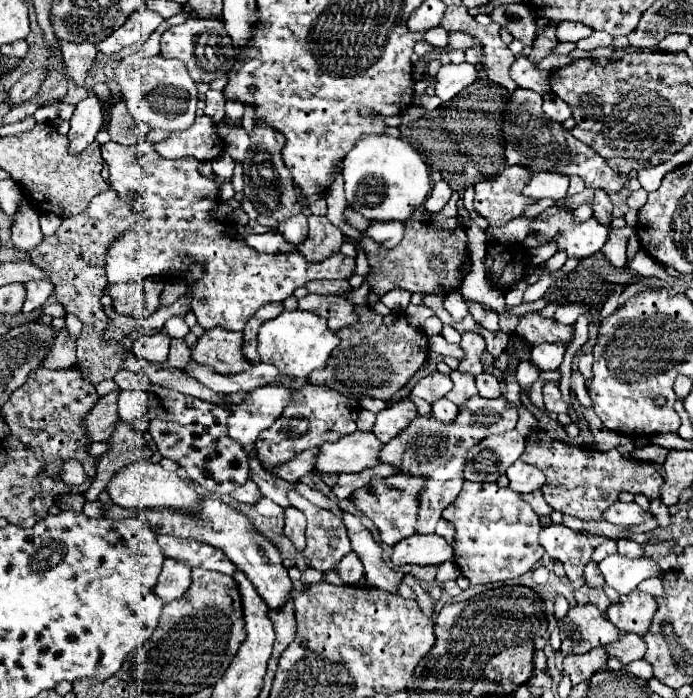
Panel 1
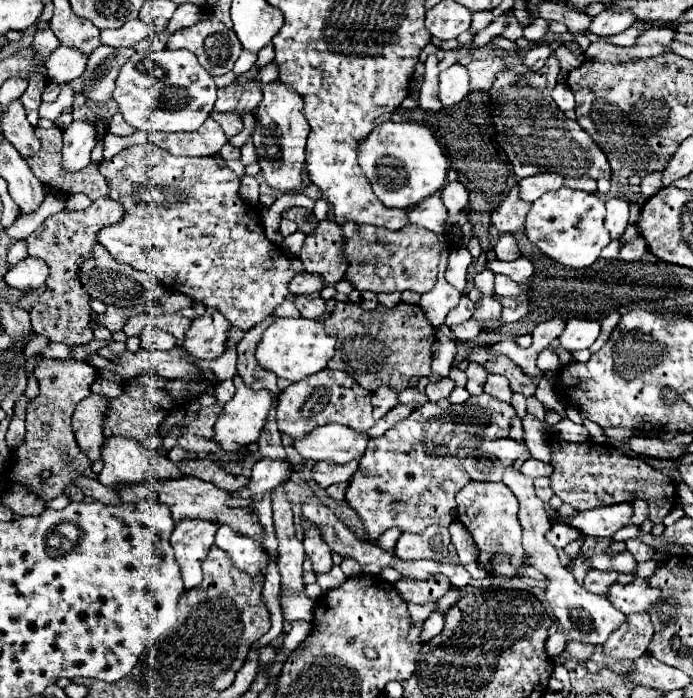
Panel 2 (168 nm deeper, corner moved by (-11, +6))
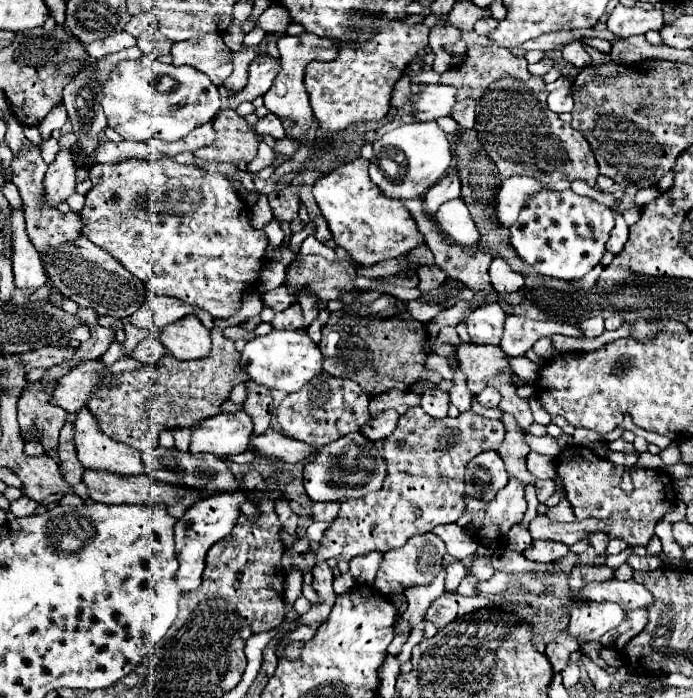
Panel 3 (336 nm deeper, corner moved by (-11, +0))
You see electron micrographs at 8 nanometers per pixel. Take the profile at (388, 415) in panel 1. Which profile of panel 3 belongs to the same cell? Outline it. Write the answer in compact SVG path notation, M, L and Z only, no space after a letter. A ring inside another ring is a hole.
M384 410L376 418L370 418L360 428L360 432L370 440L382 440L382 438L388 438L388 434L394 432L396 422L398 422L398 412L396 410Z

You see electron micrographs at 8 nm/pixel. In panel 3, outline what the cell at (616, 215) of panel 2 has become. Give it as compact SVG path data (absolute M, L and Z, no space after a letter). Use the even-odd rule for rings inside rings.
M616 212L614 216L616 216L616 226L612 230L610 240L606 242L606 250L612 252L612 254L620 254L624 244L626 244L626 240L628 240L628 226L626 226L626 222L624 222L620 212Z

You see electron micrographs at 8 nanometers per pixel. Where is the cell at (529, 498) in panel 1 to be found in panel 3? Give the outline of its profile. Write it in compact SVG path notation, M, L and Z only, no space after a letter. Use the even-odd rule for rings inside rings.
M536 480L536 492L538 492L540 502L546 502L546 498L554 494L554 490L556 490L556 486L552 480Z

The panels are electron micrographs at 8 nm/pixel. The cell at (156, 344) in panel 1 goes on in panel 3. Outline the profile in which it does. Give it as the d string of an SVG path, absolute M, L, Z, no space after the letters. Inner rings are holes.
M146 336L132 352L132 358L136 358L142 364L156 364L162 356L166 354L164 346L154 338L154 336Z

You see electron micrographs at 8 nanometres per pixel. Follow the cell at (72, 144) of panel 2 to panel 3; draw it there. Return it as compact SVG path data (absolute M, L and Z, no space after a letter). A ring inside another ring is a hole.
M72 150L58 152L56 160L48 166L44 176L44 206L58 208L70 194L74 194L76 186L76 160Z

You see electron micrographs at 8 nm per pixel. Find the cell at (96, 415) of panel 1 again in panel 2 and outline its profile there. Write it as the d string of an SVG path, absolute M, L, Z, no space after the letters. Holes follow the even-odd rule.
M92 394L76 406L72 416L72 428L76 434L78 446L86 456L96 462L100 458L100 448L104 446L104 416L108 416L106 404L110 398L102 394Z

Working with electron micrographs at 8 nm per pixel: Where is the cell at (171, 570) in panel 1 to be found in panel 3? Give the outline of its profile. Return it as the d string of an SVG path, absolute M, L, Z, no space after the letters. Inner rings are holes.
M244 492L218 494L218 496L202 500L202 502L196 502L196 506L188 508L188 512L184 512L184 518L178 520L178 524L176 524L176 558L180 562L180 568L176 572L176 582L184 592L196 590L200 586L206 550L230 534L230 530L234 528L234 524L240 516L238 506L244 500L248 500L248 496Z

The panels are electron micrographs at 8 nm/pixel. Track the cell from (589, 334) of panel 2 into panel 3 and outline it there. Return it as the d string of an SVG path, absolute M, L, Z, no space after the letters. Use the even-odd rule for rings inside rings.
M594 316L594 318L584 320L580 326L582 326L582 332L584 332L586 338L596 338L596 336L600 336L604 332L604 318Z

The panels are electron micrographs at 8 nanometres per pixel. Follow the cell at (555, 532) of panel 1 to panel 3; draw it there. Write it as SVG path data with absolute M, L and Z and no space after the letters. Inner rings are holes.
M534 540L528 544L528 548L522 552L532 562L556 562L568 552L568 546L560 542L548 542L548 540Z

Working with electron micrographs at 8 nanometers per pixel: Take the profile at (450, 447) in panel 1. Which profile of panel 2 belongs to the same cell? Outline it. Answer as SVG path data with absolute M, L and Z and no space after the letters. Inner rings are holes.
M484 392L448 408L426 402L384 436L372 438L346 492L346 500L362 518L366 536L378 538L392 526L416 534L432 524L450 526L456 518L454 496L470 482L462 466L466 452L484 440L508 436L514 416L512 404L504 404Z

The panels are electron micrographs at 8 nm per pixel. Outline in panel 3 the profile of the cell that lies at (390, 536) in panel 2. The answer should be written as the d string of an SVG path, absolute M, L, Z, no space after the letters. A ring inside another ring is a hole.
M380 552L360 554L360 556L350 560L350 574L354 576L354 580L358 584L372 586L374 578L376 578L376 572L378 572L378 566L380 566L380 560L382 560Z

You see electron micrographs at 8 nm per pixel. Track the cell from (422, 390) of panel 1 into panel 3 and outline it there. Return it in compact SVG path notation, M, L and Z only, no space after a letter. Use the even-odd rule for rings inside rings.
M432 388L432 390L424 392L420 406L432 418L444 418L446 412L448 412L448 394L438 390L438 388Z

